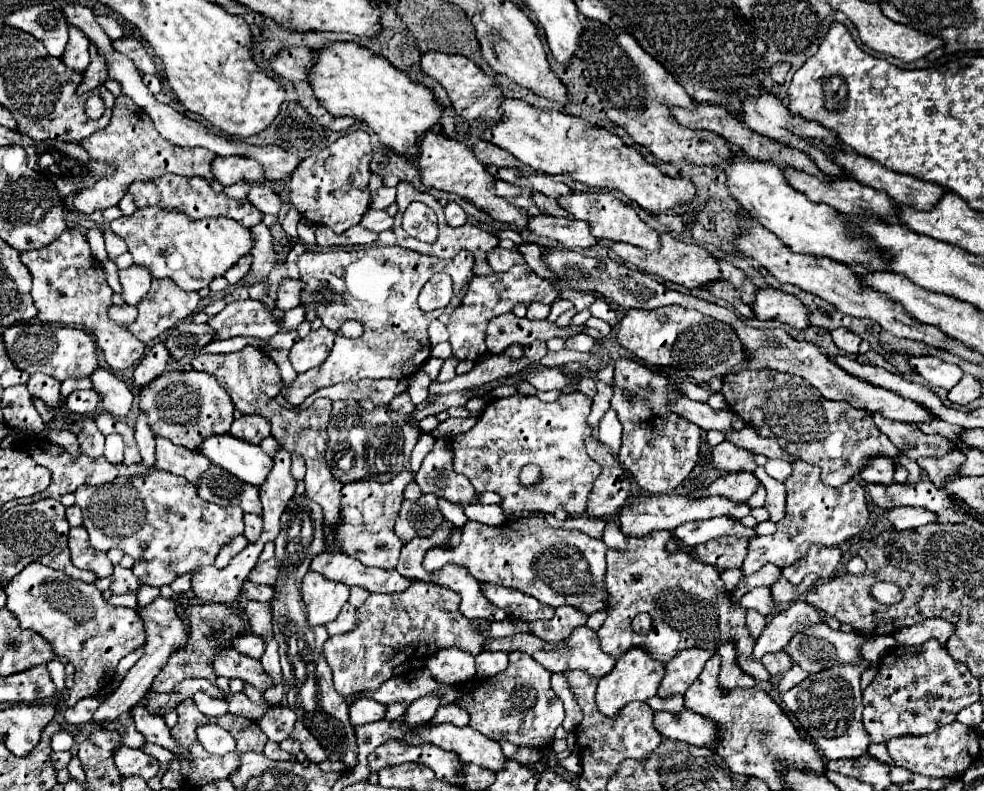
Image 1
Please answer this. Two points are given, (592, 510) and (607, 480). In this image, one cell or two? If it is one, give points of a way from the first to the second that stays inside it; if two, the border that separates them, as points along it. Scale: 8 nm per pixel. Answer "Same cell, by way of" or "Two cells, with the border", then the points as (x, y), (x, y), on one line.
Same cell, by way of (603, 496)

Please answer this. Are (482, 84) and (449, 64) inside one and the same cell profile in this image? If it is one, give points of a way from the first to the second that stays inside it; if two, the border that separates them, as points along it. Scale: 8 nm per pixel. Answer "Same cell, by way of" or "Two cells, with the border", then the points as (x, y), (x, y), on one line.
Same cell, by way of (452, 72)

